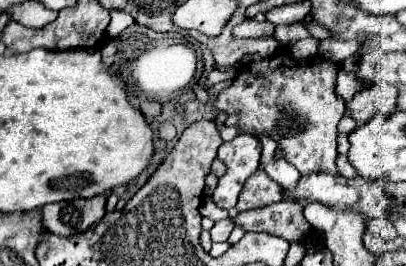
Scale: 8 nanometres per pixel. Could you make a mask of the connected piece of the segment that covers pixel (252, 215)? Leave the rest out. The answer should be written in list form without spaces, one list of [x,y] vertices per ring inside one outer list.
[[[290,200],[240,212],[232,222],[244,232],[272,232],[290,242],[298,242],[310,232],[310,224],[302,214],[302,204],[292,204]]]

